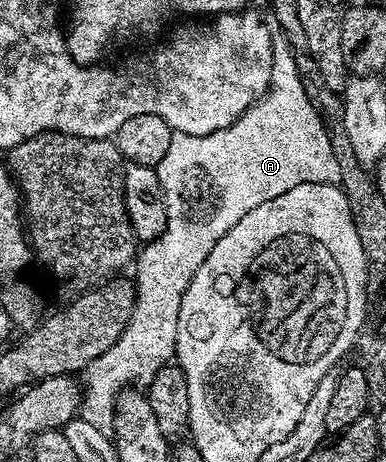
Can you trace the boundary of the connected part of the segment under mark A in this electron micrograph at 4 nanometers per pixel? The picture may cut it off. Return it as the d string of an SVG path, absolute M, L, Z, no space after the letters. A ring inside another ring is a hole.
M281 34L275 35L271 44L272 54L274 55L274 65L271 70L269 91L257 104L247 109L241 119L235 121L234 124L228 126L226 129L222 129L216 133L210 133L207 136L193 136L192 134L180 132L174 132L173 135L171 135L170 141L168 142L168 154L164 154L160 165L162 196L166 199L166 229L164 230L164 234L160 234L160 238L156 238L151 244L145 245L145 247L137 253L136 263L133 265L133 268L135 267L134 273L132 273L134 291L136 293L134 309L132 310L132 318L128 322L124 334L118 339L116 346L112 346L112 350L104 350L104 354L100 354L100 358L96 358L96 362L88 362L86 371L81 373L80 376L81 383L84 385L84 395L80 400L80 416L81 419L87 420L92 426L96 426L97 430L107 434L113 433L114 405L117 404L119 395L123 389L127 386L137 385L134 384L137 380L142 383L142 386L149 385L150 379L155 376L162 367L175 359L174 347L176 346L176 326L180 322L180 302L184 302L184 294L188 290L192 278L196 278L196 270L200 270L200 266L204 266L204 258L208 258L208 254L212 254L212 246L216 246L216 242L220 242L220 238L224 238L224 234L228 234L228 230L232 230L232 226L236 226L236 222L240 222L240 218L244 218L244 214L248 214L248 210L256 210L256 206L264 206L264 202L268 202L272 198L280 198L280 194L292 190L292 186L300 186L308 182L316 182L317 184L338 184L340 166L336 166L336 154L332 154L332 146L328 142L328 134L324 130L324 126L320 122L316 110L312 110L312 102L308 102L308 94L304 94L304 82L300 82L300 74L296 70L296 62L294 61L294 52L291 50L290 44L286 41L285 36Z

